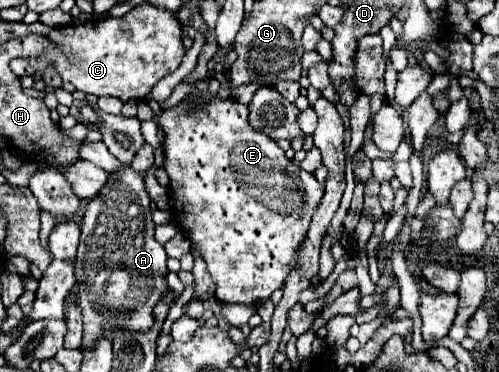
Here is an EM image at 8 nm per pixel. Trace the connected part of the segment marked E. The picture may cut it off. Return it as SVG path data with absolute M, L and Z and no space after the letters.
M208 96L200 106L178 104L158 116L164 128L164 170L170 176L170 190L174 196L174 220L184 228L192 242L192 252L208 266L212 282L216 284L216 300L224 304L254 306L282 288L288 274L298 262L298 246L306 238L310 218L322 200L322 186L314 174L300 170L294 160L286 158L284 150L274 140L256 132L248 124L248 108L236 100L218 100Z

